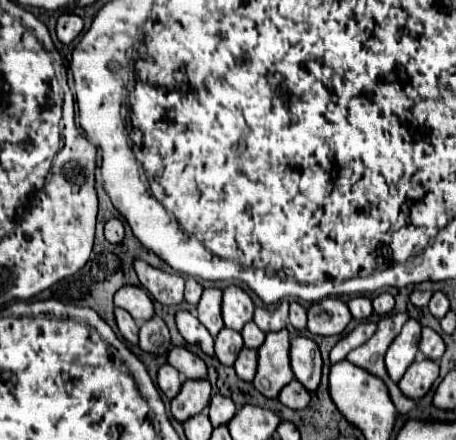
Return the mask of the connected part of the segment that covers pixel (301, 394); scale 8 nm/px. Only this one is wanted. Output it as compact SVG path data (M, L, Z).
M294 379L294 381L290 381L290 383L282 389L278 401L280 401L282 405L294 409L294 411L300 411L300 409L306 409L306 407L308 407L308 403L310 403L310 393L304 389L302 383L298 383L298 381Z

